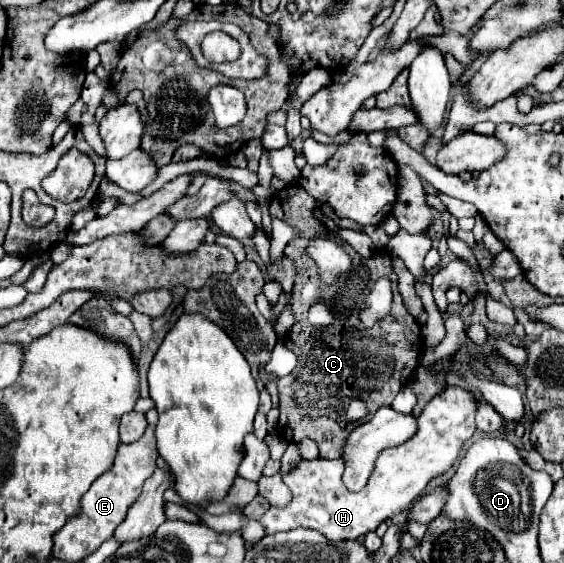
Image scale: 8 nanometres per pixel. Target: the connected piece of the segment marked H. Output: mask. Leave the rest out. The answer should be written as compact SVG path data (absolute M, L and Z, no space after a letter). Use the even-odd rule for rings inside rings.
M446 387L424 407L422 415L416 419L416 433L406 443L386 449L380 455L368 485L358 493L352 493L344 487L344 463L340 459L318 457L312 461L302 461L282 479L294 495L292 503L288 507L270 507L270 511L266 511L266 515L260 519L260 523L266 527L266 535L308 527L322 531L332 543L336 543L342 539L358 539L368 531L376 531L382 521L406 511L414 501L418 501L430 479L446 473L452 467L462 445L476 431L478 407L480 403L474 393L462 387Z

